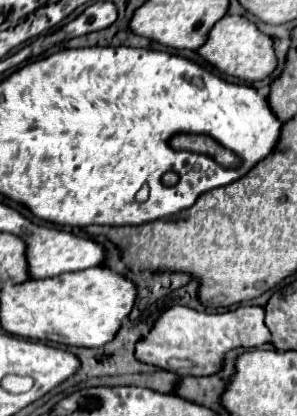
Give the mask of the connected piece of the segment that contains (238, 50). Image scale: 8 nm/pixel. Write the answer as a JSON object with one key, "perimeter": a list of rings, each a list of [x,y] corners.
{"perimeter":[[[224,16],[220,18],[208,32],[204,46],[200,46],[196,50],[210,66],[214,66],[216,70],[246,80],[246,82],[256,82],[262,80],[266,76],[270,76],[270,72],[276,66],[276,56],[274,56],[274,48],[272,48],[272,38],[258,32],[258,28],[242,18],[242,16]]]}

